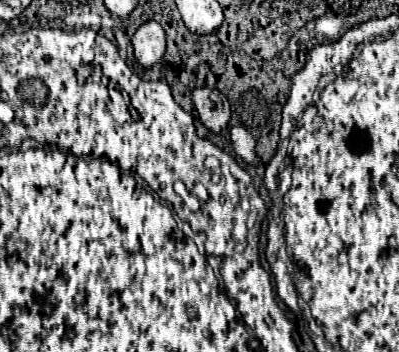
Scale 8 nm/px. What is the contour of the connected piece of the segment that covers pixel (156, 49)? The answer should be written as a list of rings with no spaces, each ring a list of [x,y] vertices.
[[[149,20],[133,34],[135,58],[143,68],[151,68],[163,60],[165,54],[165,32],[159,22]]]

